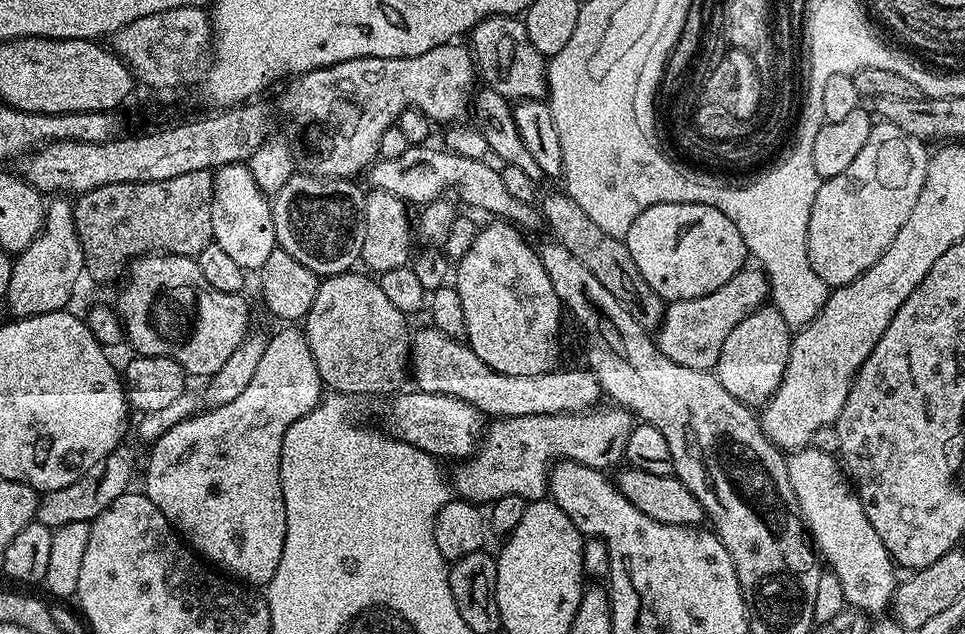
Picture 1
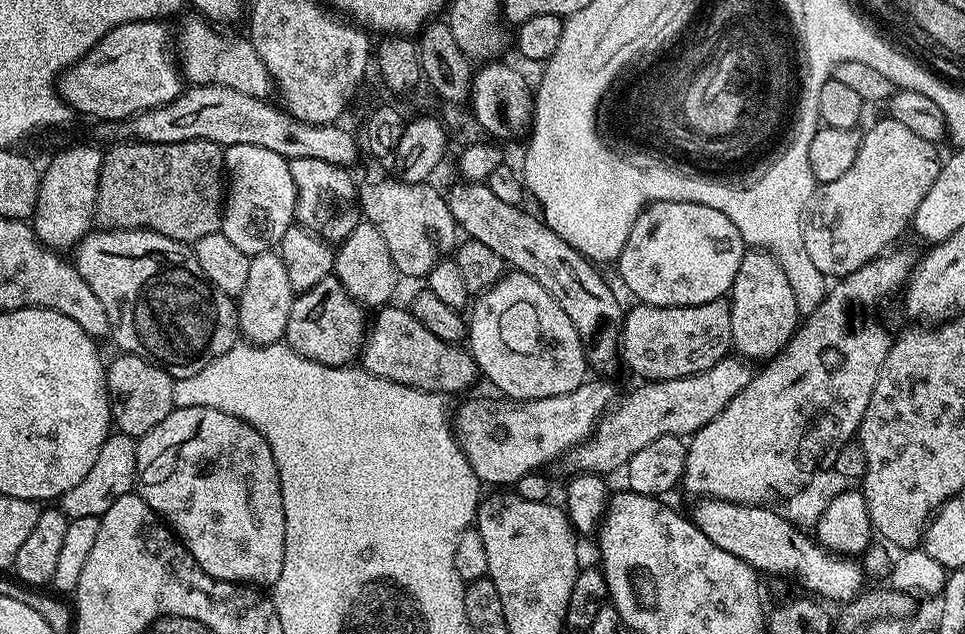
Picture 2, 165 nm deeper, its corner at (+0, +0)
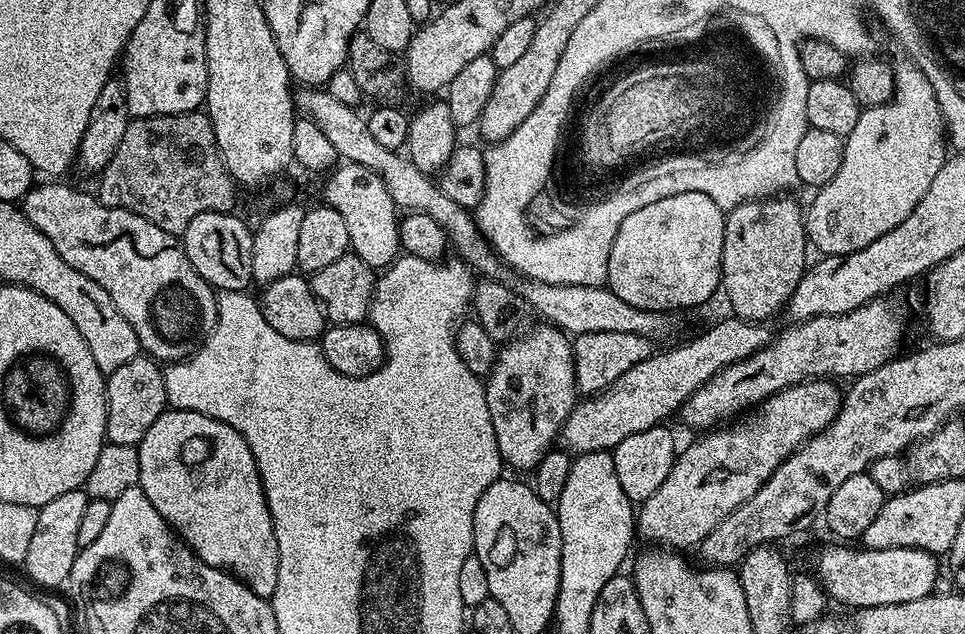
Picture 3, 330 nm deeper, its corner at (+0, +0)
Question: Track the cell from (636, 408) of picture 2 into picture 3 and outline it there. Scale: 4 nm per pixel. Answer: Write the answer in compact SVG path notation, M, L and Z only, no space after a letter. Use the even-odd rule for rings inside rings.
M886 295L858 306L858 310L850 310L850 314L815 316L789 323L789 328L777 336L775 333L765 348L750 354L750 358L742 358L726 366L714 374L710 382L694 390L682 407L685 422L692 428L712 430L721 422L739 417L743 408L751 404L759 406L774 393L795 384L806 380L840 378L836 376L855 378L895 360L903 349L900 347L904 344L904 331L908 328L908 312L902 301L892 299L896 298Z

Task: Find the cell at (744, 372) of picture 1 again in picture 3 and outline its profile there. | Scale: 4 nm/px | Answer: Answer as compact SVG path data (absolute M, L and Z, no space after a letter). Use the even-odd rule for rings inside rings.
M780 194L775 198L745 200L725 215L720 279L733 317L753 322L771 321L771 316L787 309L788 299L804 276L804 251L810 248L806 216L788 198Z

